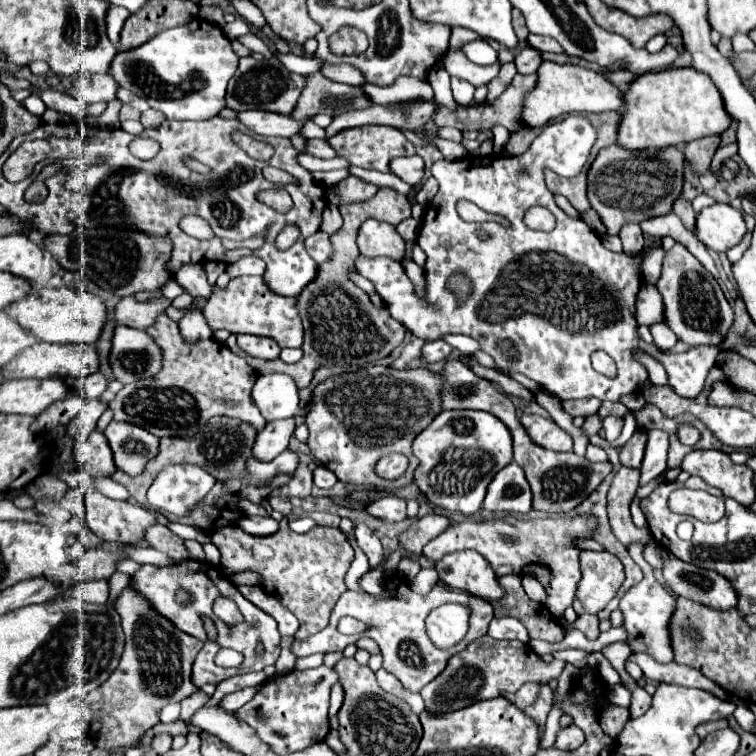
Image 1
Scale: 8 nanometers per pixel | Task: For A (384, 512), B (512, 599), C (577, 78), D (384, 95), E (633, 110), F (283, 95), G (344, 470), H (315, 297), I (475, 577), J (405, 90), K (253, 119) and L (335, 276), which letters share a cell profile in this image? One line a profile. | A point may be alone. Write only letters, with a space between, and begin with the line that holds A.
A
B
C
D J
E
F
G
H L
I
K

